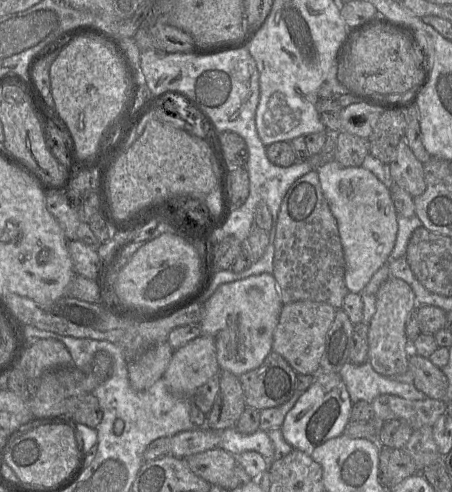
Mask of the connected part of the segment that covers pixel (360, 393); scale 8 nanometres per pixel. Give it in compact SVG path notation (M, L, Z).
M369 361L361 365L346 362L340 376L349 393L352 403L366 401L371 403L384 394L396 395L407 400L424 400L427 397L410 382L409 367L406 377L393 379L378 374Z

